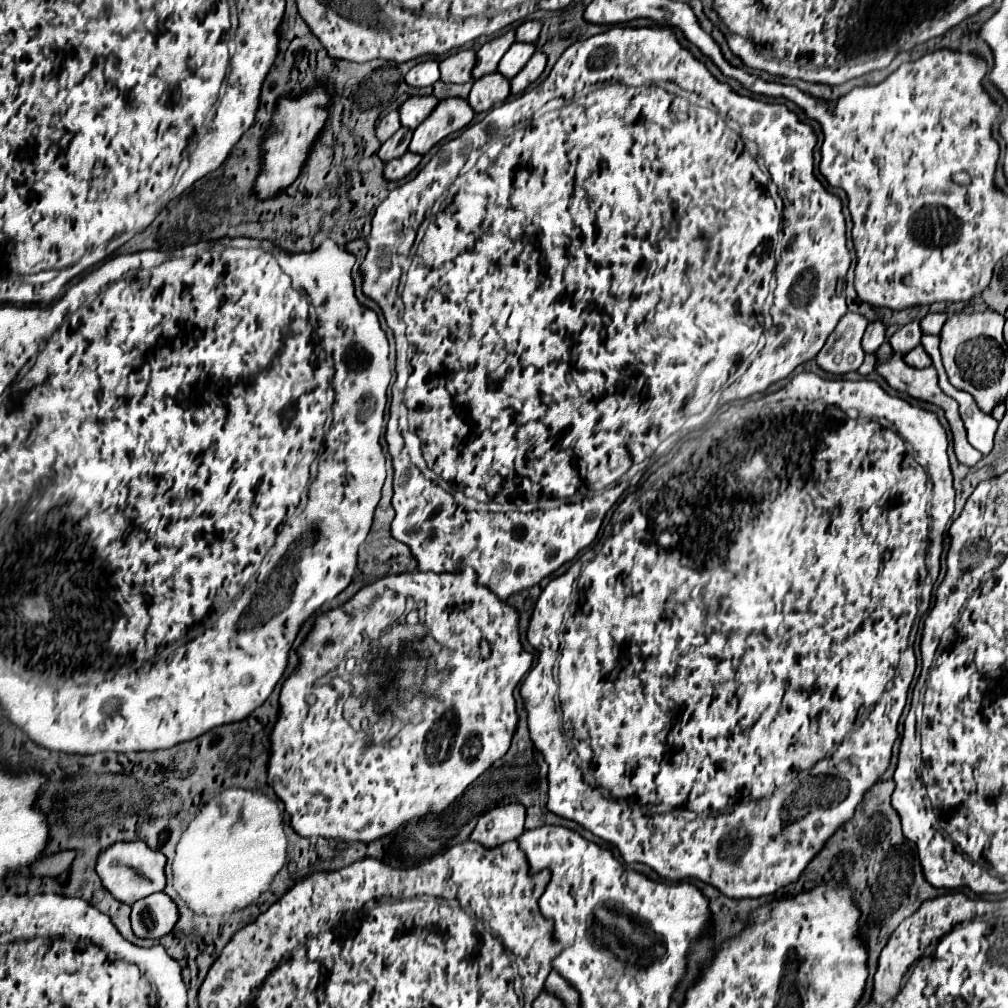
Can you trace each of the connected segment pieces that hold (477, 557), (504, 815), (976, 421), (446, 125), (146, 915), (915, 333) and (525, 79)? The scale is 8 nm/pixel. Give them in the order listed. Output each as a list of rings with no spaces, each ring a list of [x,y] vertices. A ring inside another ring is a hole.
[[[392,390],[390,416],[385,439],[394,463],[394,497],[396,517],[392,521],[394,539],[406,543],[418,561],[420,571],[458,573],[458,567],[472,565],[478,573],[478,583],[506,601],[510,595],[538,585],[546,575],[556,571],[576,553],[588,547],[606,515],[622,493],[596,493],[592,499],[564,503],[556,509],[534,509],[530,513],[486,513],[468,511],[438,483],[424,479],[420,469],[410,461],[404,449],[404,439],[398,429],[398,410],[403,403],[403,391]]]
[[[520,803],[494,807],[478,819],[478,825],[472,831],[470,839],[484,847],[494,847],[502,845],[504,841],[518,839],[524,831],[524,817],[526,809]],[[488,825],[492,825],[492,829],[488,829]]]
[[[948,381],[948,395],[954,397],[960,405],[960,417],[968,429],[968,441],[976,447],[982,455],[988,455],[994,449],[994,435],[998,429],[998,421],[992,415],[986,415],[978,409],[972,395],[958,391]]]
[[[442,99],[432,111],[432,117],[428,117],[428,121],[424,121],[424,125],[418,125],[418,129],[414,131],[408,151],[424,155],[450,133],[464,129],[472,119],[474,111],[466,99]]]
[[[152,893],[132,905],[130,921],[138,937],[158,939],[172,931],[178,921],[178,909],[166,893]]]
[[[912,321],[904,327],[900,327],[892,337],[890,337],[890,345],[896,353],[906,355],[908,351],[912,351],[914,347],[920,345],[920,337],[922,337],[922,329],[918,321]]]
[[[536,51],[536,53],[532,55],[532,59],[524,65],[524,69],[522,69],[514,79],[510,79],[510,89],[512,89],[512,93],[514,93],[514,95],[522,93],[530,83],[534,83],[534,81],[540,77],[540,73],[544,71],[544,67],[546,67],[546,55]]]

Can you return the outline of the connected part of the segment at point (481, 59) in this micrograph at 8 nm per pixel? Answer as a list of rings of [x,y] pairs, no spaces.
[[[508,31],[500,37],[494,37],[492,41],[484,43],[480,47],[480,51],[476,53],[476,65],[472,69],[472,77],[480,79],[484,75],[490,75],[492,71],[496,71],[500,59],[504,57],[504,53],[510,49],[510,45],[516,41],[514,31]]]

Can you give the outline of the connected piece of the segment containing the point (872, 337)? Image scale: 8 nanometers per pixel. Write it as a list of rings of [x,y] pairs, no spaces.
[[[874,321],[868,325],[864,339],[862,339],[862,349],[866,353],[876,353],[876,349],[886,341],[886,327],[882,321]]]

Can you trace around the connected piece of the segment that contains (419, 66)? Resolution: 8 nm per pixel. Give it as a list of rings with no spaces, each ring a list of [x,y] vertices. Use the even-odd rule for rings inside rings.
[[[436,59],[420,61],[406,73],[406,83],[412,87],[428,87],[438,79],[440,79],[440,71]]]

